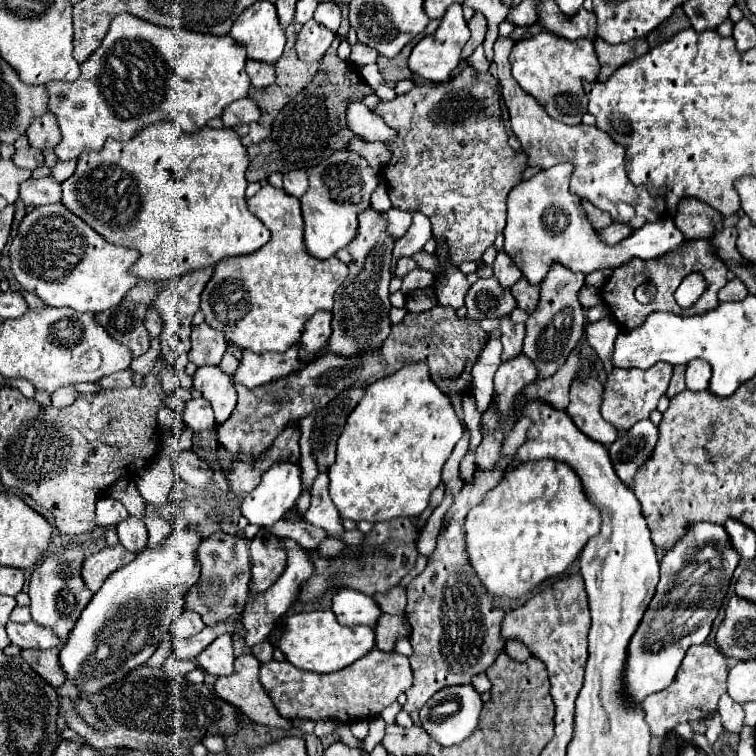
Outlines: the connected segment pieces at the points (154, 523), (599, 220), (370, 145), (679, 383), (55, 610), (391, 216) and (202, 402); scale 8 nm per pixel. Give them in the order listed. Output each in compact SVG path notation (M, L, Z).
M146 504L144 508L144 516L142 516L142 522L146 524L148 528L148 534L150 534L150 542L148 542L148 548L156 548L160 546L162 540L166 540L166 536L170 534L170 526L164 522L162 516L158 516L154 512L154 504Z
M592 206L592 208L588 208L588 216L594 220L594 226L598 228L598 230L602 230L602 228L606 228L606 226L610 226L614 220L612 220L612 216L608 214L608 212L604 212L604 210L598 210L596 206Z
M352 138L350 144L346 146L346 150L360 154L362 158L368 160L368 164L374 170L380 170L382 164L390 159L391 152L388 150L384 142L366 142L360 138Z
M674 366L674 376L672 376L668 392L666 392L668 398L674 398L674 394L678 394L686 388L684 386L684 372L686 372L686 366Z
M78 548L70 550L56 550L50 556L44 558L44 562L32 572L30 580L30 610L32 610L32 620L40 626L48 626L62 642L68 640L68 634L72 632L76 620L80 618L82 610L92 598L92 592L82 584L80 568L82 568L84 554Z
M390 208L386 212L386 218L388 218L388 228L390 228L390 234L398 240L400 236L404 236L408 232L408 228L412 226L412 214L410 212L404 212L404 210L396 210L396 208Z
M196 398L196 400L188 400L184 404L184 422L188 428L192 428L194 432L202 432L208 430L216 424L214 420L214 412L210 408L210 402L206 398Z

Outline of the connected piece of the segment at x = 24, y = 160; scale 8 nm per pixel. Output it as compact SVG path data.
M26 148L26 150L16 150L12 162L18 166L18 168L28 168L28 170L34 170L38 168L40 164L44 164L44 156L40 150L34 150L34 148Z

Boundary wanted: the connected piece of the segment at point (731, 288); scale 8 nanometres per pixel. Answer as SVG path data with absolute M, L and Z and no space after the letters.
M732 278L720 292L720 302L740 302L748 296L746 292L746 286L738 280L738 278Z

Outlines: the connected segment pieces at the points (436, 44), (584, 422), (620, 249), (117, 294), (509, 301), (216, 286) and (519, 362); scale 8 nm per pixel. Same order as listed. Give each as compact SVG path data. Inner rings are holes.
M452 4L448 8L448 12L444 14L442 18L442 24L438 26L438 30L434 34L428 34L424 36L412 50L410 58L408 58L408 68L422 76L424 80L430 80L430 82L446 82L450 80L452 72L458 68L460 64L460 54L462 54L462 48L464 44L468 42L470 38L470 30L468 30L468 24L462 16L462 6L458 4Z
M594 376L572 382L570 404L568 404L566 412L570 414L572 422L588 438L592 438L604 446L610 446L618 438L618 430L612 424L608 424L600 414L602 392L604 392L604 386Z
M556 164L550 170L542 170L530 180L520 182L508 194L508 220L502 250L516 262L530 284L540 284L554 262L588 276L594 270L616 270L632 258L660 258L684 244L682 232L678 232L670 218L646 222L642 228L634 230L630 238L614 246L604 244L582 208L582 198L568 188L572 172L574 164Z
M62 202L38 206L28 212L10 246L12 272L20 286L48 306L70 306L76 312L104 312L122 302L138 278L128 272L138 254L114 246L72 214Z
M476 280L466 294L468 316L474 320L500 318L516 308L516 300L508 288L502 288L498 280Z
M266 186L260 188L250 200L248 210L258 216L272 232L272 238L258 252L248 256L224 258L214 266L214 276L202 292L202 312L206 324L226 332L226 340L236 342L240 348L254 352L286 352L294 346L304 330L304 322L318 310L332 310L334 292L348 276L348 266L338 258L318 260L306 252L304 246L304 218L300 212L300 200L286 194L284 190Z
M522 354L514 360L502 362L494 376L494 402L498 406L498 412L502 416L508 416L514 406L514 398L522 392L526 384L534 380L534 366Z

